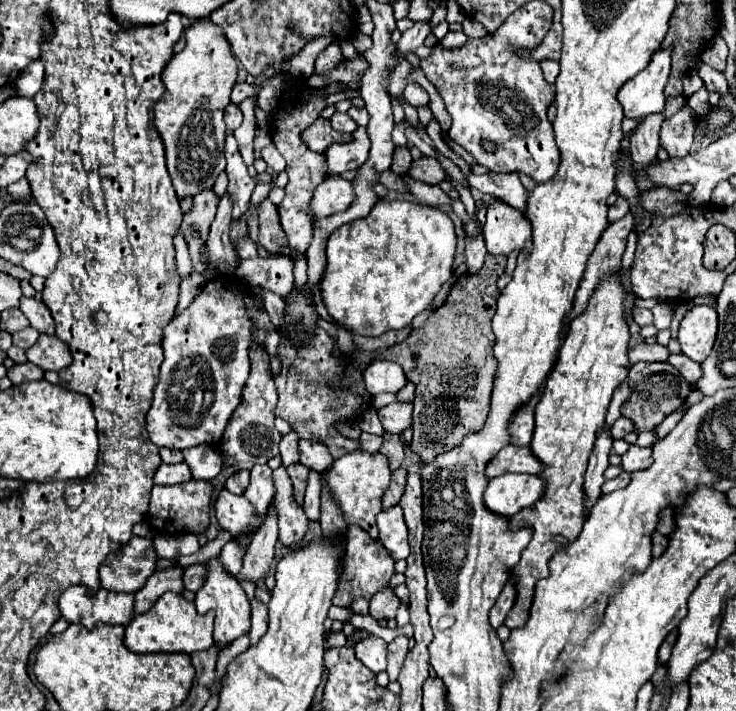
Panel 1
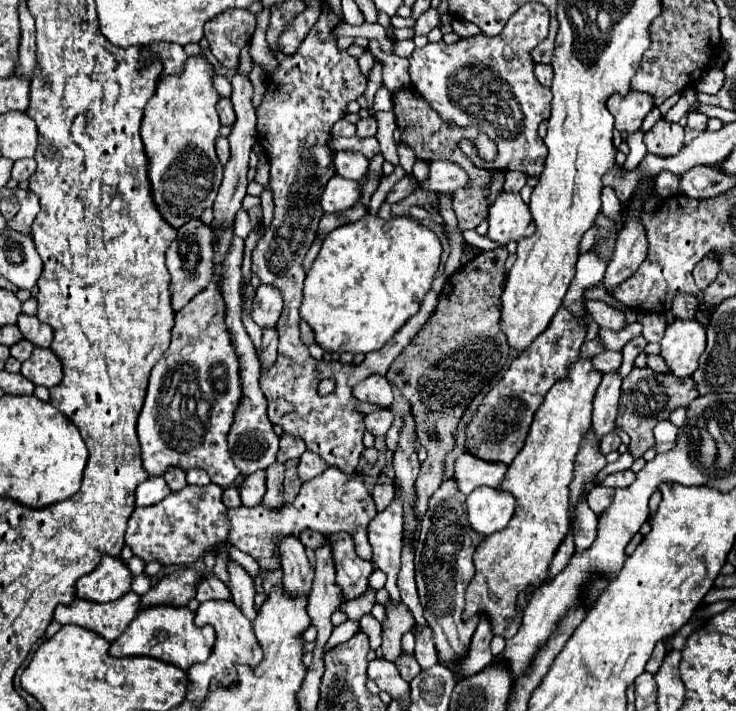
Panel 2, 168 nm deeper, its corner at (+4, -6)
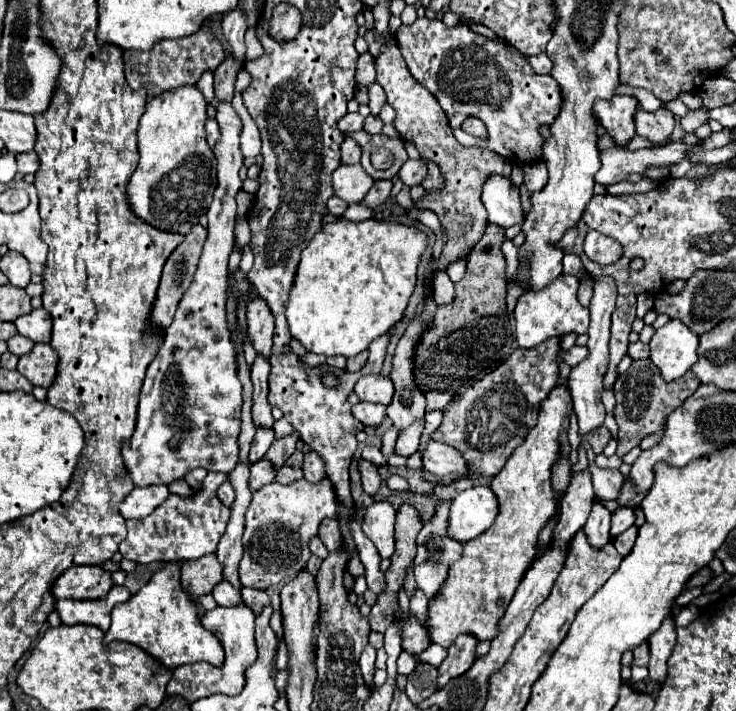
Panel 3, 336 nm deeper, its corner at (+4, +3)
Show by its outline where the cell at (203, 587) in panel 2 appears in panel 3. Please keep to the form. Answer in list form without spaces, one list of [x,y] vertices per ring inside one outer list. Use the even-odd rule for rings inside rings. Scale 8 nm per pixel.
[[[220,582],[214,592],[212,592],[214,600],[220,604],[220,606],[238,606],[242,604],[242,596],[240,596],[240,590],[234,590],[230,582]]]

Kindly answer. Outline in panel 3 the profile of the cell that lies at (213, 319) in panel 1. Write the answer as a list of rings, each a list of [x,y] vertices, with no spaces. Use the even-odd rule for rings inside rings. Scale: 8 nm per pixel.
[[[230,102],[216,104],[216,122],[220,126],[220,140],[214,144],[212,152],[218,160],[216,176],[218,186],[214,190],[214,200],[208,208],[208,238],[202,248],[198,270],[194,280],[178,304],[174,322],[166,328],[162,346],[156,358],[146,370],[146,378],[140,392],[138,418],[134,434],[122,444],[122,460],[134,482],[134,486],[156,486],[182,480],[186,472],[194,468],[206,468],[208,472],[230,472],[238,462],[238,434],[240,434],[240,410],[242,410],[242,384],[236,370],[236,354],[230,340],[230,330],[226,324],[226,276],[228,276],[228,256],[234,246],[234,220],[236,220],[236,192],[242,186],[238,170],[242,166],[240,152],[240,132],[242,122],[234,112]]]

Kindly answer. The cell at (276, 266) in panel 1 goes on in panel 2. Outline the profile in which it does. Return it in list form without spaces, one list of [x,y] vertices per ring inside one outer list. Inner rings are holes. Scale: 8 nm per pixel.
[[[260,285],[254,297],[252,319],[260,327],[274,327],[280,313],[282,313],[282,293],[278,293],[278,289],[274,289],[272,285]]]

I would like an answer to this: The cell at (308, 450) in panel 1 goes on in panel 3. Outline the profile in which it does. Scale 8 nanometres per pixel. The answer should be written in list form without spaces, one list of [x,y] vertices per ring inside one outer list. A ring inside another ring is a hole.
[[[308,452],[304,456],[302,470],[304,470],[304,478],[308,482],[318,482],[318,480],[324,478],[324,462],[322,462],[322,458],[316,452]]]

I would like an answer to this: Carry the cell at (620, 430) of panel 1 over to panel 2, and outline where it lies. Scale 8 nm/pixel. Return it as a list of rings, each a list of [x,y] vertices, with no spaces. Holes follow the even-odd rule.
[[[610,431],[602,441],[600,441],[600,451],[606,455],[606,453],[610,453],[610,451],[616,451],[618,447],[620,447],[620,437],[618,437],[618,433],[616,431]]]

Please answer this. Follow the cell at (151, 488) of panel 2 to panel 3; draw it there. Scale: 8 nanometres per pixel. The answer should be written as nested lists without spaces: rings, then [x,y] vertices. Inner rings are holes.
[[[146,486],[146,488],[134,488],[128,498],[120,504],[120,514],[124,520],[140,520],[142,516],[150,516],[162,500],[168,496],[168,486]]]

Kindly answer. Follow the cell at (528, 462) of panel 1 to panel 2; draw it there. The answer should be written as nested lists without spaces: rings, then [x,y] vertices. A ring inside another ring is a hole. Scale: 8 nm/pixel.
[[[464,453],[456,461],[456,473],[454,479],[458,481],[458,487],[464,495],[470,495],[476,487],[488,485],[498,487],[500,481],[506,477],[506,465],[502,463],[488,463],[482,461],[470,453]]]

